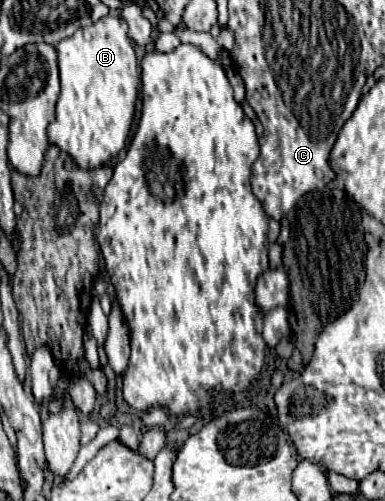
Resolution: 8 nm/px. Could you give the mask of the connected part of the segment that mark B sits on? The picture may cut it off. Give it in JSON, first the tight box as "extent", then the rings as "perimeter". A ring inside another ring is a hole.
{"extent":[47,16,141,170],"perimeter":[[[103,16],[97,20],[97,24],[81,28],[67,40],[57,42],[55,50],[57,50],[57,62],[59,62],[61,94],[57,100],[55,122],[47,130],[49,142],[59,146],[63,152],[67,152],[75,160],[75,166],[87,168],[87,170],[99,168],[125,148],[133,114],[135,114],[137,92],[141,84],[141,70],[135,58],[133,44],[127,36],[127,24],[121,18]]]}

